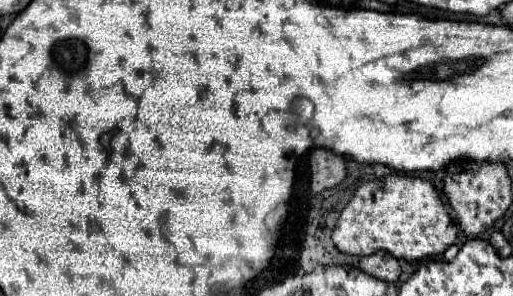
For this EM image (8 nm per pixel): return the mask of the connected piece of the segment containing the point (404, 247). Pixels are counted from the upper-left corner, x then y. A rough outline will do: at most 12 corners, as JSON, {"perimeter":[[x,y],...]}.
{"perimeter":[[430,180],[356,188],[332,240],[354,256],[424,260],[458,230]]}

